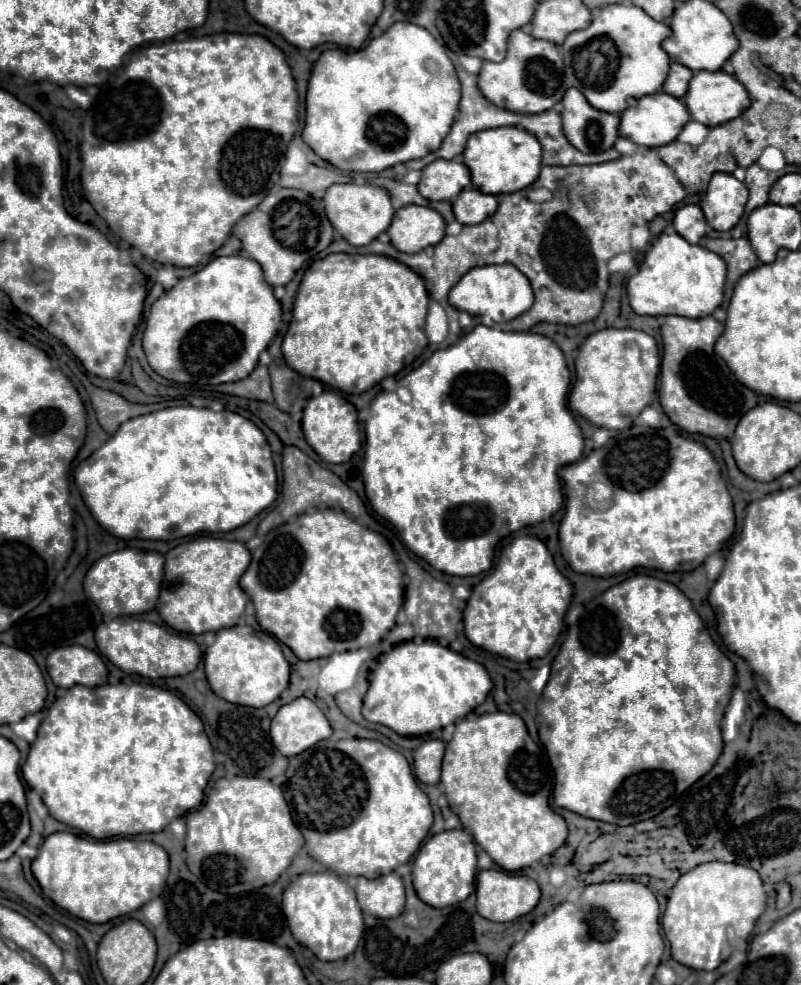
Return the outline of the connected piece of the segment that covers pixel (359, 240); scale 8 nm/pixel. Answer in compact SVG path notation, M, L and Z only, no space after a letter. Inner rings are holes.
M356 183L332 185L324 195L324 207L326 207L326 217L330 217L330 223L334 225L334 229L350 245L356 245L356 247L368 245L370 241L374 241L382 231L390 227L390 221L394 217L390 195L386 193L386 189L376 185L356 185Z

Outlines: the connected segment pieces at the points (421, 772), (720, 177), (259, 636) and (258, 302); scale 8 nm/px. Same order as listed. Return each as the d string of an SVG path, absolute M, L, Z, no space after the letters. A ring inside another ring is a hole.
M440 739L424 741L414 751L414 773L426 785L436 785L440 781L440 767L446 745Z
M714 173L700 207L712 229L728 231L740 221L746 201L748 189L744 183L730 173Z
M248 625L220 629L214 645L204 653L204 665L210 689L218 697L248 707L264 707L276 701L288 687L290 679L290 664L284 659L278 641L272 635L254 631Z
M230 255L214 257L204 269L194 275L180 279L176 287L166 291L154 301L142 347L150 367L164 379L176 383L198 383L198 385L220 385L230 381L246 379L256 363L258 355L272 343L282 321L282 307L272 293L272 287L262 277L262 267L248 257Z

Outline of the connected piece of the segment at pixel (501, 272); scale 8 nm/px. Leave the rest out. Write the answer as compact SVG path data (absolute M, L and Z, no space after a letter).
M484 265L470 269L448 293L450 305L470 315L486 315L496 323L512 321L526 313L534 303L534 291L526 275L522 275L514 265Z

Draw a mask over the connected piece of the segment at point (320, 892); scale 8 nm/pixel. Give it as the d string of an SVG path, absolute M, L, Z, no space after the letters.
M302 873L298 875L286 889L284 889L284 901L282 901L282 911L286 915L288 927L294 935L294 939L302 945L306 945L318 959L322 961L338 961L338 959L346 959L348 955L352 955L358 947L358 941L364 933L364 917L370 913L364 913L360 909L360 905L356 903L354 897L354 889L338 875L334 873Z

